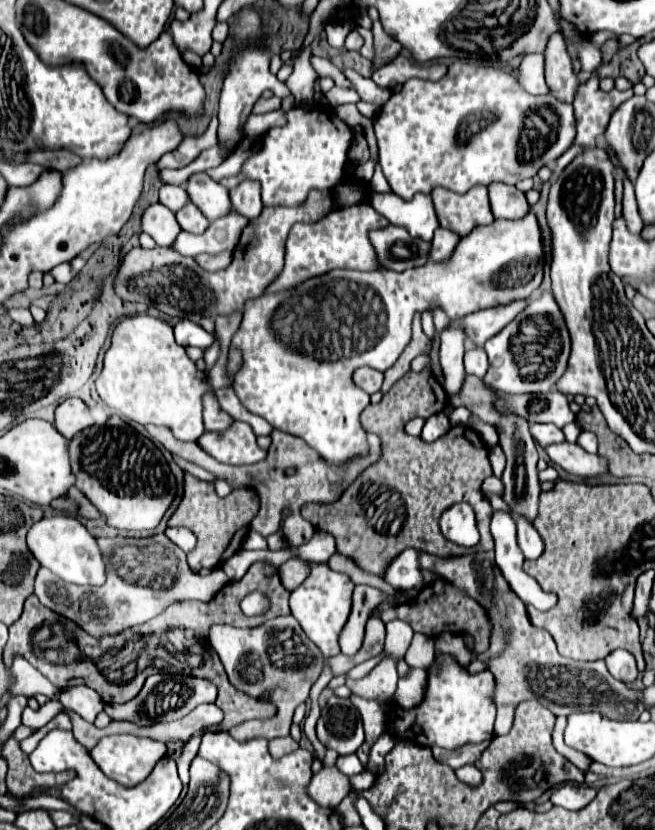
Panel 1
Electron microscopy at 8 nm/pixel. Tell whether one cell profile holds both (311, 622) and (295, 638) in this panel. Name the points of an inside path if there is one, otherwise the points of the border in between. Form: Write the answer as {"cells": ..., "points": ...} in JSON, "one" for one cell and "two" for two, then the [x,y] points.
{"cells":"two","points":[[291,615],[296,618],[304,629],[306,636],[318,646],[325,657],[336,657]]}

